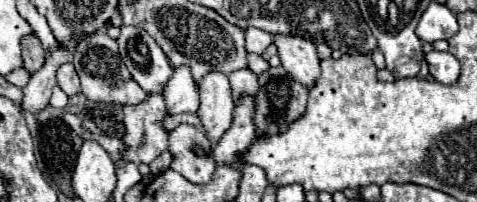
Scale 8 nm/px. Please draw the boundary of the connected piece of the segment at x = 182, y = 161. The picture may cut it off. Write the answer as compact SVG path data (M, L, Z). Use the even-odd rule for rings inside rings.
M179 125L173 131L169 131L169 153L173 155L171 169L181 173L191 183L209 183L217 165L211 155L195 155L193 145L211 149L211 143L205 137L205 133L193 125Z

